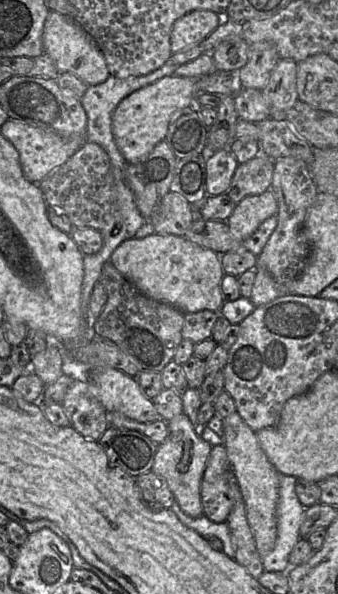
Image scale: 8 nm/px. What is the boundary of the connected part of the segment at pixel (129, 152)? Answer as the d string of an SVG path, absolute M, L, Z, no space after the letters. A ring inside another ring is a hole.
M165 76L125 97L112 115L112 130L116 144L130 164L137 164L165 139L173 116L181 109L201 106L197 102L196 77Z

